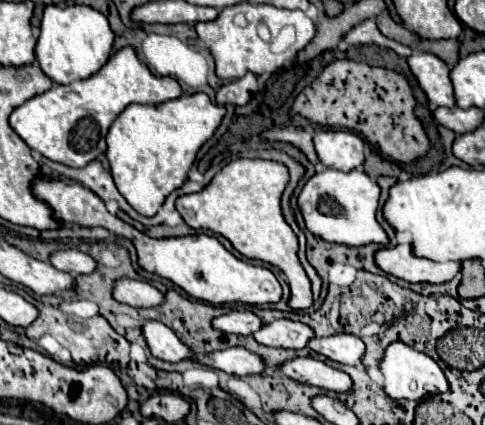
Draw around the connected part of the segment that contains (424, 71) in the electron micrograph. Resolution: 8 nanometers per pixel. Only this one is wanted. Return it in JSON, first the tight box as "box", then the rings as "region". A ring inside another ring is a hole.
{"box":[408,51,454,107],"region":[[[414,51],[408,59],[414,77],[418,79],[422,91],[428,95],[430,103],[436,107],[454,107],[454,89],[450,81],[450,67],[436,55]]]}

